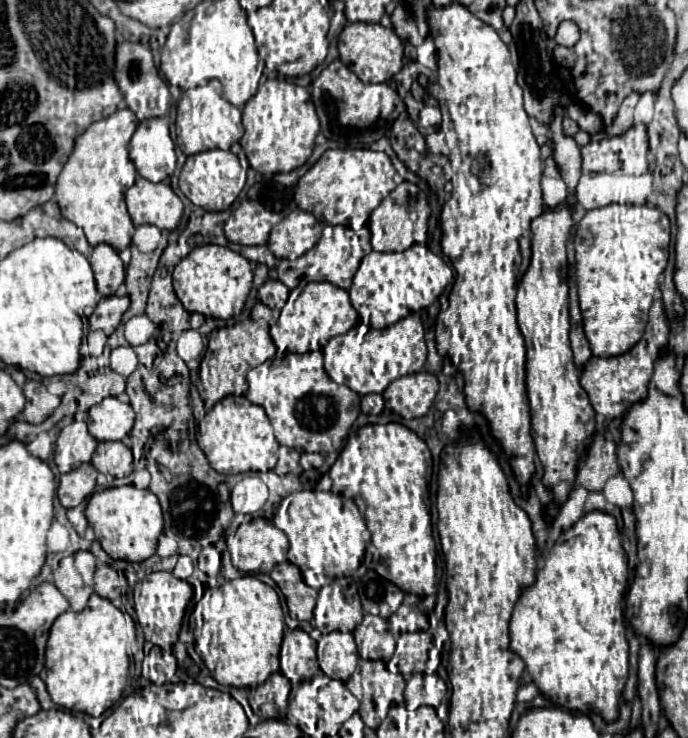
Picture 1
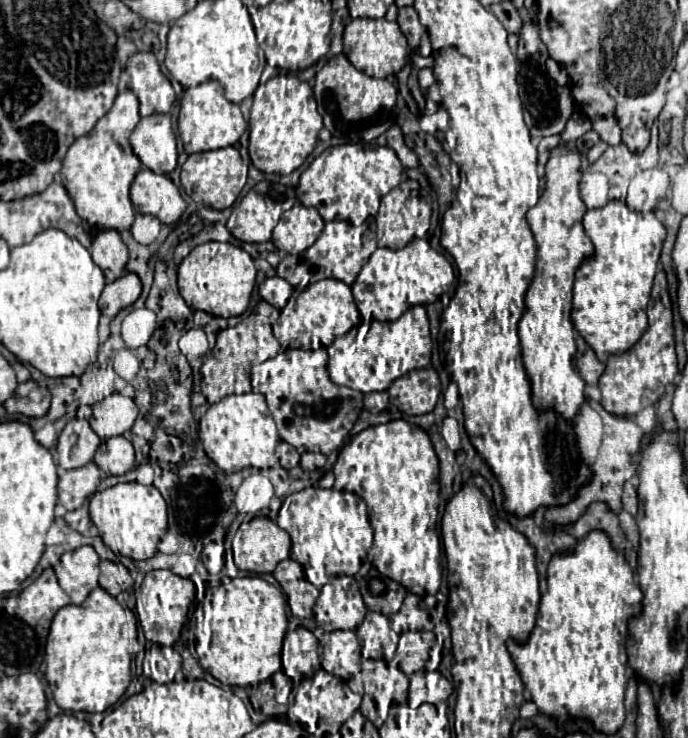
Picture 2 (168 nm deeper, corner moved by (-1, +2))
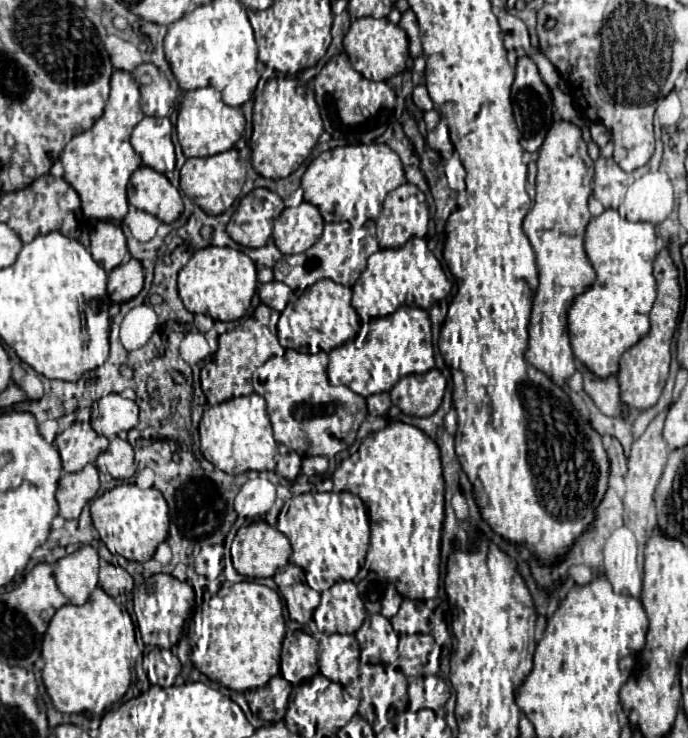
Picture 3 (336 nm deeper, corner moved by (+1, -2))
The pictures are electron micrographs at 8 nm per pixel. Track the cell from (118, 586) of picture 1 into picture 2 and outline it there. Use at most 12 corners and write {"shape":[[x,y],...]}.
{"shape":[[101,560],[99,586],[111,596],[132,590],[129,570]]}

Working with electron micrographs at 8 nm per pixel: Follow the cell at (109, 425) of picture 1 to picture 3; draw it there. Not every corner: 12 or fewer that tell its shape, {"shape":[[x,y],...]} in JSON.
{"shape":[[119,394],[103,396],[91,414],[99,436],[113,438],[139,422],[139,408]]}

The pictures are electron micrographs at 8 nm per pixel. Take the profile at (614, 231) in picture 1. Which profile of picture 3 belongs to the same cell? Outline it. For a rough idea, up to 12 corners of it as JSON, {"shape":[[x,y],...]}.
{"shape":[[591,218],[569,338],[595,376],[649,332],[651,222]]}

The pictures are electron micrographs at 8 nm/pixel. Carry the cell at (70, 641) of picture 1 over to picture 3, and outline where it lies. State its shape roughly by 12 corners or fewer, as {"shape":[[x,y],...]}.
{"shape":[[101,588],[49,622],[43,684],[65,714],[103,714],[142,655]]}

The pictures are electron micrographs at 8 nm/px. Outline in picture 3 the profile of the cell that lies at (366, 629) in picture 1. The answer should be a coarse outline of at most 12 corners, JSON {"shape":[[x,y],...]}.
{"shape":[[381,614],[355,632],[363,664],[397,660],[397,634]]}

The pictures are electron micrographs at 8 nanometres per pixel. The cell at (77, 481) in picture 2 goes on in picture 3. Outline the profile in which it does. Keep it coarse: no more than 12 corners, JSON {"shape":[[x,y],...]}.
{"shape":[[99,470],[63,474],[59,514],[77,518],[100,488]]}

